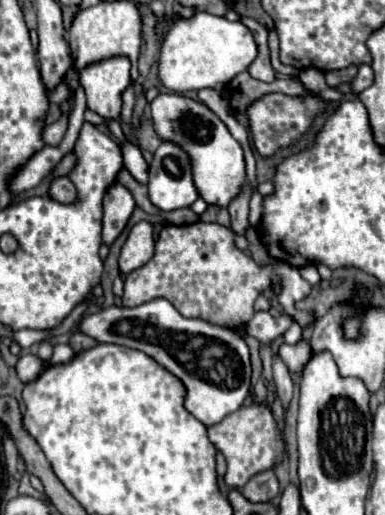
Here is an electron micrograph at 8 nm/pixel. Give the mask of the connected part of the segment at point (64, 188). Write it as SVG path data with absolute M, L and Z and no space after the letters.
M67 176L55 178L51 184L51 198L61 204L73 204L77 200L77 190Z

